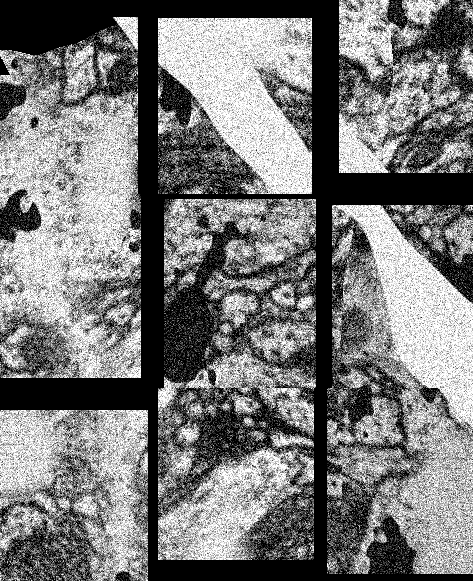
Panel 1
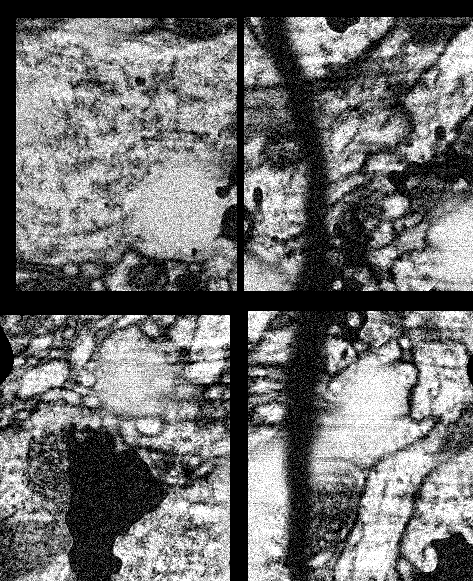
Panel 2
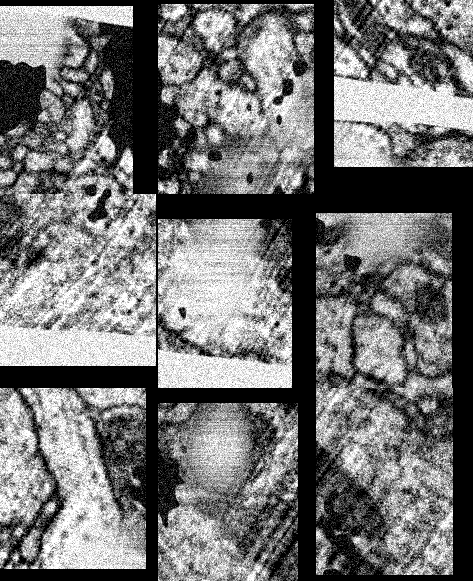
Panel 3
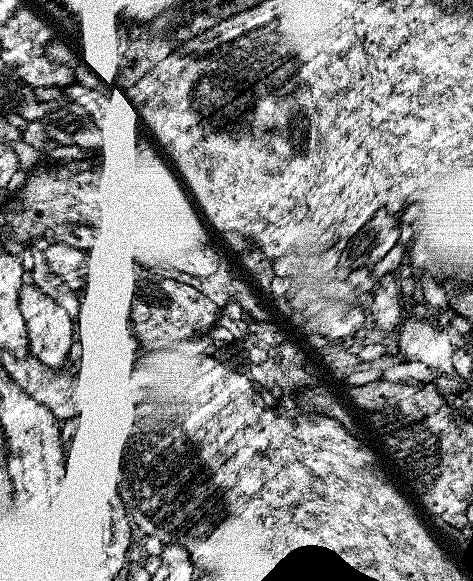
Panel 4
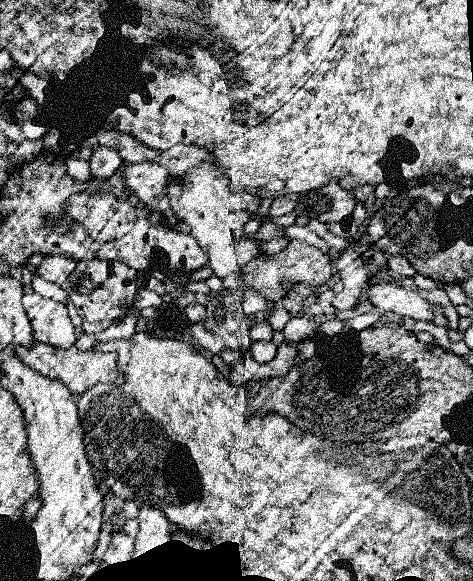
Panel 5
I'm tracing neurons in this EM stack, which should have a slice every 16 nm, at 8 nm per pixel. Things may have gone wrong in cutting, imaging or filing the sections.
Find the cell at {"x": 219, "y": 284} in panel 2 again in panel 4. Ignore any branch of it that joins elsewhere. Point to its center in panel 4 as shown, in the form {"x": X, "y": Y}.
{"x": 279, "y": 285}

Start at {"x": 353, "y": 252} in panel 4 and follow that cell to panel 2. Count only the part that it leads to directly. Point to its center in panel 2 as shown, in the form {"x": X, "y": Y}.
{"x": 132, "y": 277}

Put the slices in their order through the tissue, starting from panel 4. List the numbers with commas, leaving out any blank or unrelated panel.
4, 2, 5, 3, 1

